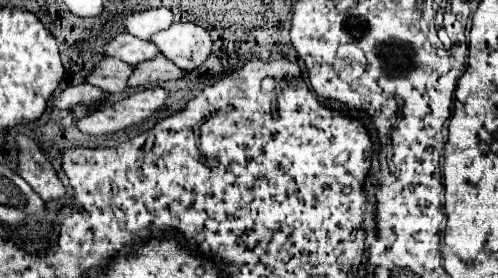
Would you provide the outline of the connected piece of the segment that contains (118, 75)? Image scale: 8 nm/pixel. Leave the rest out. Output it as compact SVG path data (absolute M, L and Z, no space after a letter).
M104 57L86 81L104 89L106 93L114 95L114 93L122 93L122 91L128 89L128 79L130 79L132 71L134 71L132 65L128 65L120 59Z

